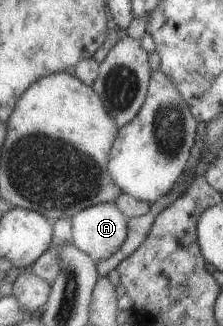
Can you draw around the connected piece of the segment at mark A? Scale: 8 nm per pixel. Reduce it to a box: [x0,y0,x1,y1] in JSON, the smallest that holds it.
[73,202,130,262]

